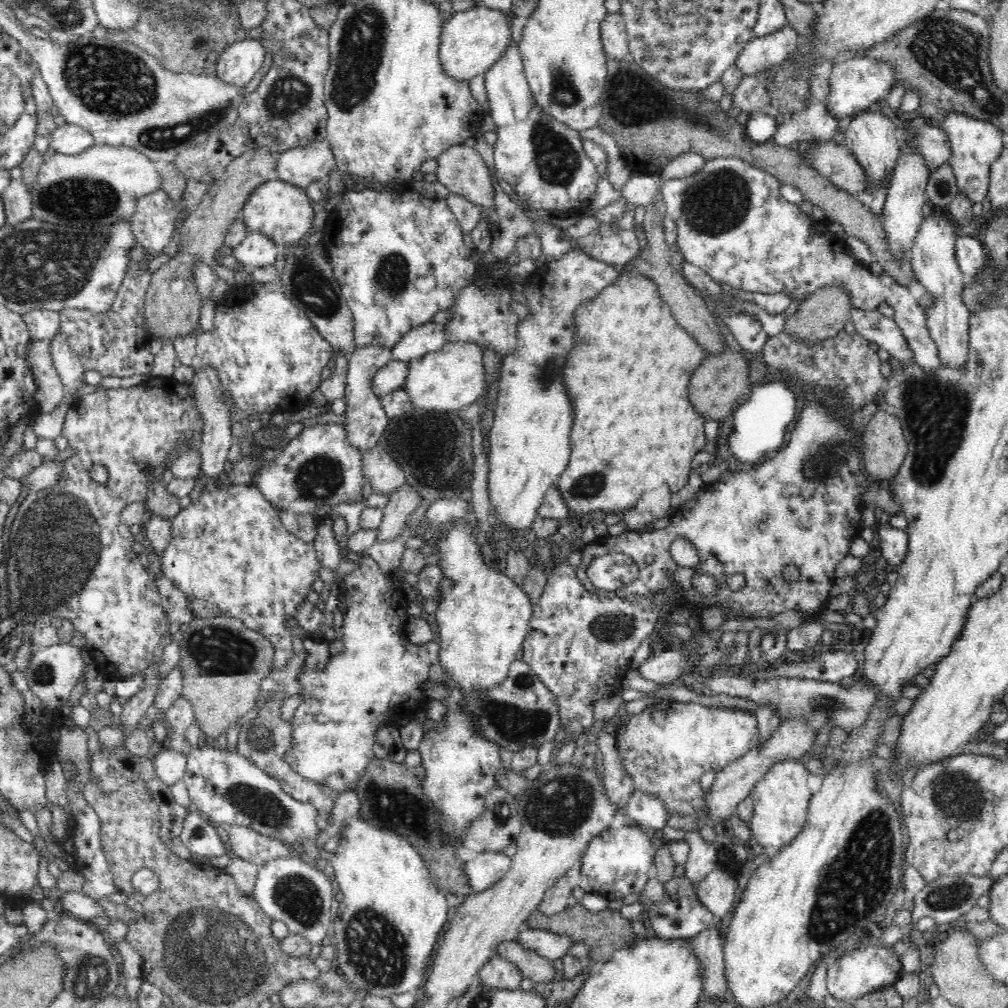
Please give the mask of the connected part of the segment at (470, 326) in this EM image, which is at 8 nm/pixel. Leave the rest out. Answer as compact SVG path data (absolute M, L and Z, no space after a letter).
M477 268L474 272L474 279L466 284L465 288L462 288L458 292L458 296L454 298L454 306L448 308L449 318L442 324L446 329L446 343L474 343L482 349L484 352L486 349L491 349L501 359L504 360L507 356L510 356L515 350L517 345L517 332L518 323L520 318L514 312L512 308L512 278L511 277L499 277L497 273L488 271L485 268Z

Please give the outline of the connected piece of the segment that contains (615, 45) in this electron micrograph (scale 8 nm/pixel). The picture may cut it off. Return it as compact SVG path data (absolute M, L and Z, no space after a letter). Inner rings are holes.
M608 13L607 18L601 23L600 31L606 60L622 60L628 57L629 45L625 21L619 13Z

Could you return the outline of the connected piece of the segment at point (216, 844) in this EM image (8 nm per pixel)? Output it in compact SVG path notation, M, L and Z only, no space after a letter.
M190 810L185 816L180 838L184 848L191 854L208 858L227 855L226 846L222 844L214 824L198 811Z

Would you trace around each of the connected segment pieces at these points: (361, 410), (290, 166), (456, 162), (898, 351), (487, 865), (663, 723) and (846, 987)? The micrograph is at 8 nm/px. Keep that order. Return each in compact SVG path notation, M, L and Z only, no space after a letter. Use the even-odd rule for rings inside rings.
M368 344L356 348L349 356L348 370L346 374L346 388L342 398L345 400L345 410L342 412L343 421L338 425L344 427L346 439L354 449L360 451L363 456L377 446L377 442L384 434L384 428L388 424L388 415L384 414L384 407L380 403L380 397L372 391L372 378L391 359L391 348L379 344Z
M313 142L307 148L296 147L278 155L276 178L305 188L312 182L328 179L336 161L328 142Z
M455 145L436 156L435 175L440 184L481 207L481 214L488 215L494 206L493 179L476 148Z
M852 309L850 322L854 325L856 333L885 348L892 360L912 362L912 349L908 346L894 318L887 318L876 309Z
M483 852L464 864L470 894L488 890L510 870L510 866L511 858L503 852Z
M666 700L647 706L638 714L624 714L611 733L617 759L631 778L632 793L642 791L658 797L668 815L690 816L704 807L704 790L700 787L702 774L708 771L718 773L757 747L758 719L754 713L742 712L740 709L714 708L697 702Z
M870 945L842 954L833 962L827 972L827 988L829 996L840 1001L854 1002L865 995L873 994L885 987L893 986L903 973L899 957L890 952L884 945Z

